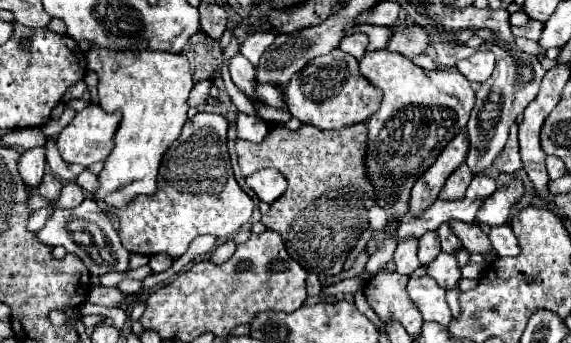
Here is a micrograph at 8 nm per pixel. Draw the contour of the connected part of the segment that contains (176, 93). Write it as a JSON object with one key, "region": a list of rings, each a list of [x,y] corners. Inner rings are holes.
{"region":[[[91,46],[87,54],[89,70],[99,74],[99,104],[105,112],[121,112],[121,124],[113,136],[113,152],[105,158],[105,166],[99,172],[99,186],[93,192],[93,200],[103,200],[109,208],[125,208],[139,194],[155,194],[157,174],[165,150],[179,138],[183,124],[187,122],[187,98],[193,88],[193,76],[189,62],[183,54],[169,52],[151,52],[141,50],[139,56],[133,52],[113,52],[109,48]]]}

